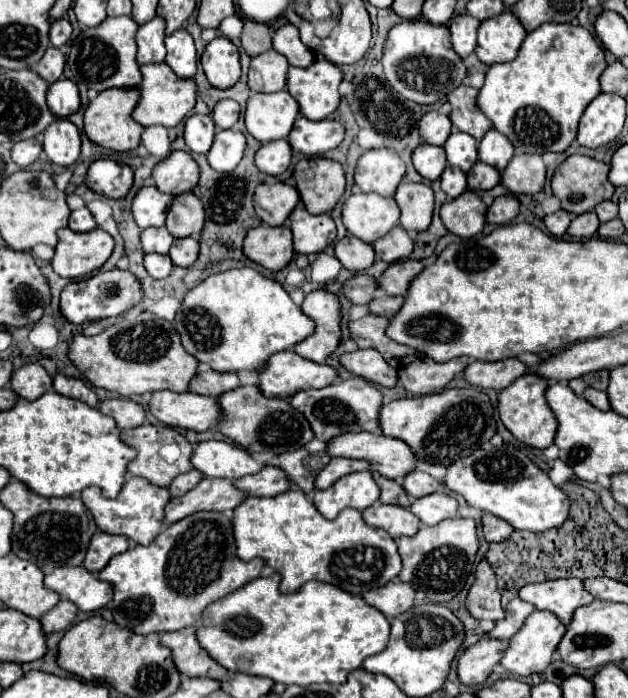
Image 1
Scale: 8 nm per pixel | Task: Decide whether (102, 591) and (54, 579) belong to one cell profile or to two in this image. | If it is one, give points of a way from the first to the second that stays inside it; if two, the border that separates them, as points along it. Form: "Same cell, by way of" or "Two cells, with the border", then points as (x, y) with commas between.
Same cell, by way of (92, 582), (68, 571)

